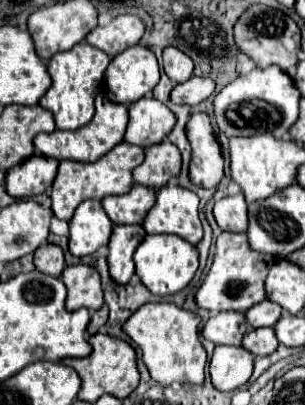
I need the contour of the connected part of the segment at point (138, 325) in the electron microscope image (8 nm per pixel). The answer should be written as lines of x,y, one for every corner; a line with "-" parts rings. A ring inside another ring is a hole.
145,304
141,306
125,324
123,332
141,348
143,362
149,374
161,386
171,384
203,384
203,370
207,354
199,342
199,322
201,318
187,312
175,304

